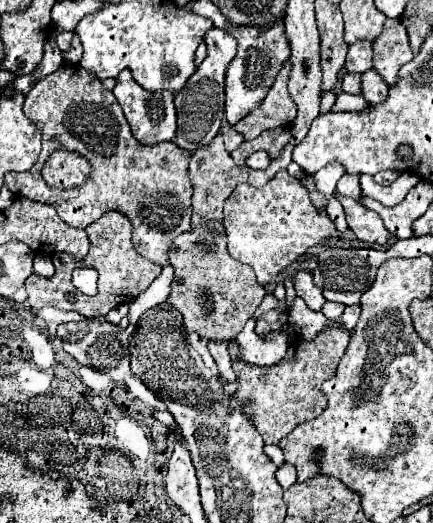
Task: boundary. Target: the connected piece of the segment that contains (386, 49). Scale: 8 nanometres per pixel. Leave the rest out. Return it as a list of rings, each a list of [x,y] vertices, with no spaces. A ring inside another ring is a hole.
[[[386,19],[382,35],[374,41],[374,69],[382,79],[394,87],[398,81],[398,71],[412,59],[410,41],[406,27],[400,19]]]

